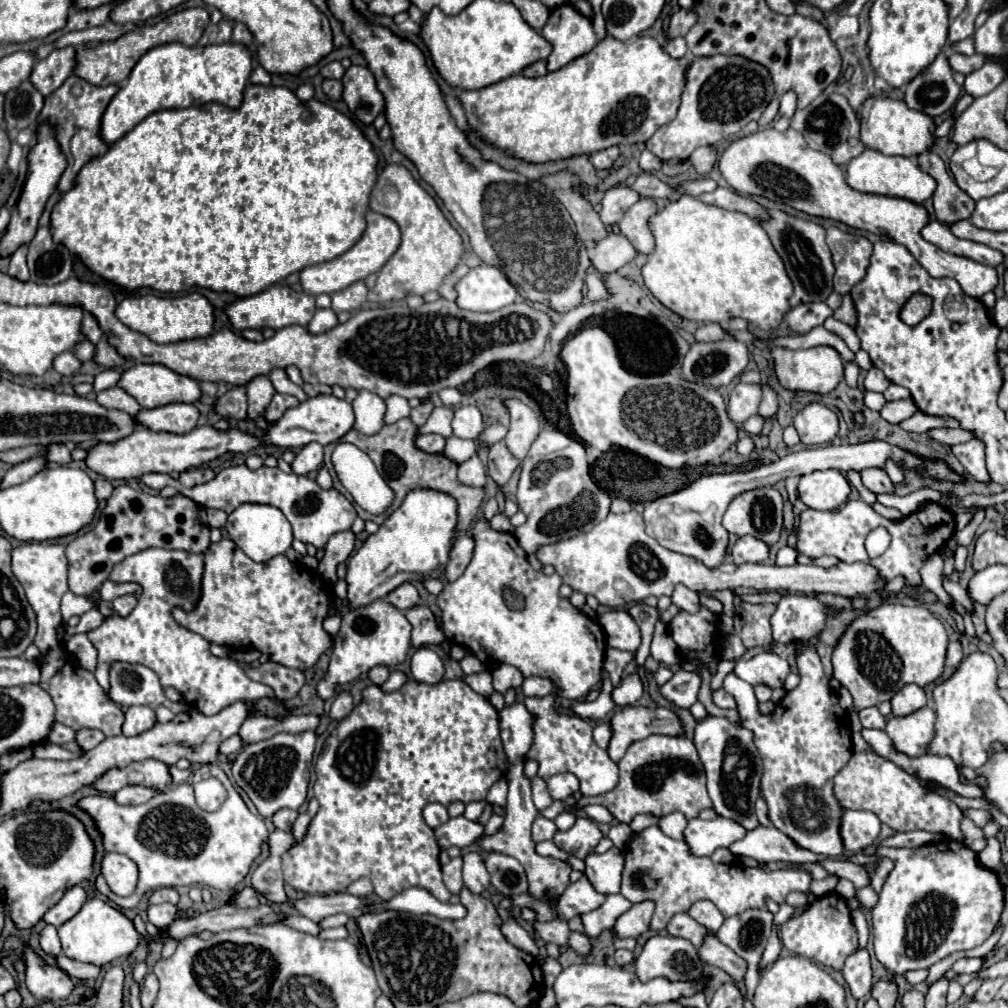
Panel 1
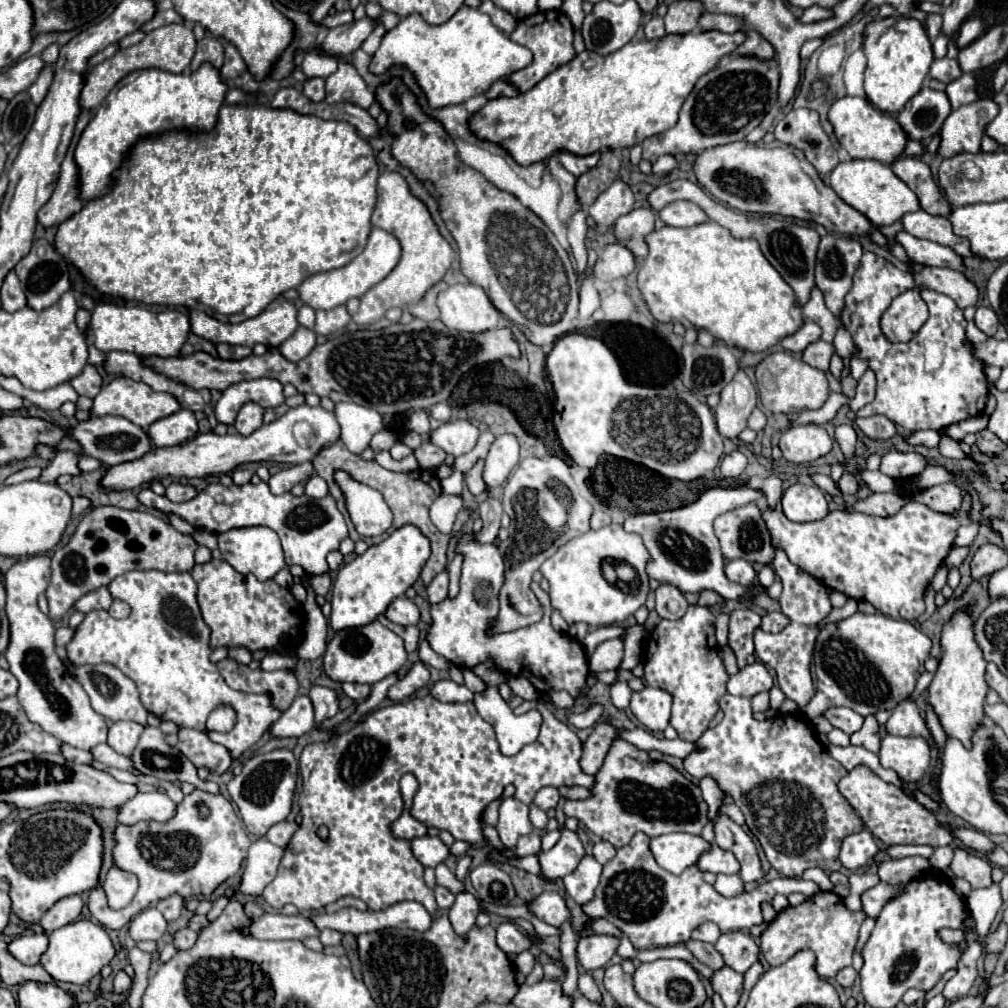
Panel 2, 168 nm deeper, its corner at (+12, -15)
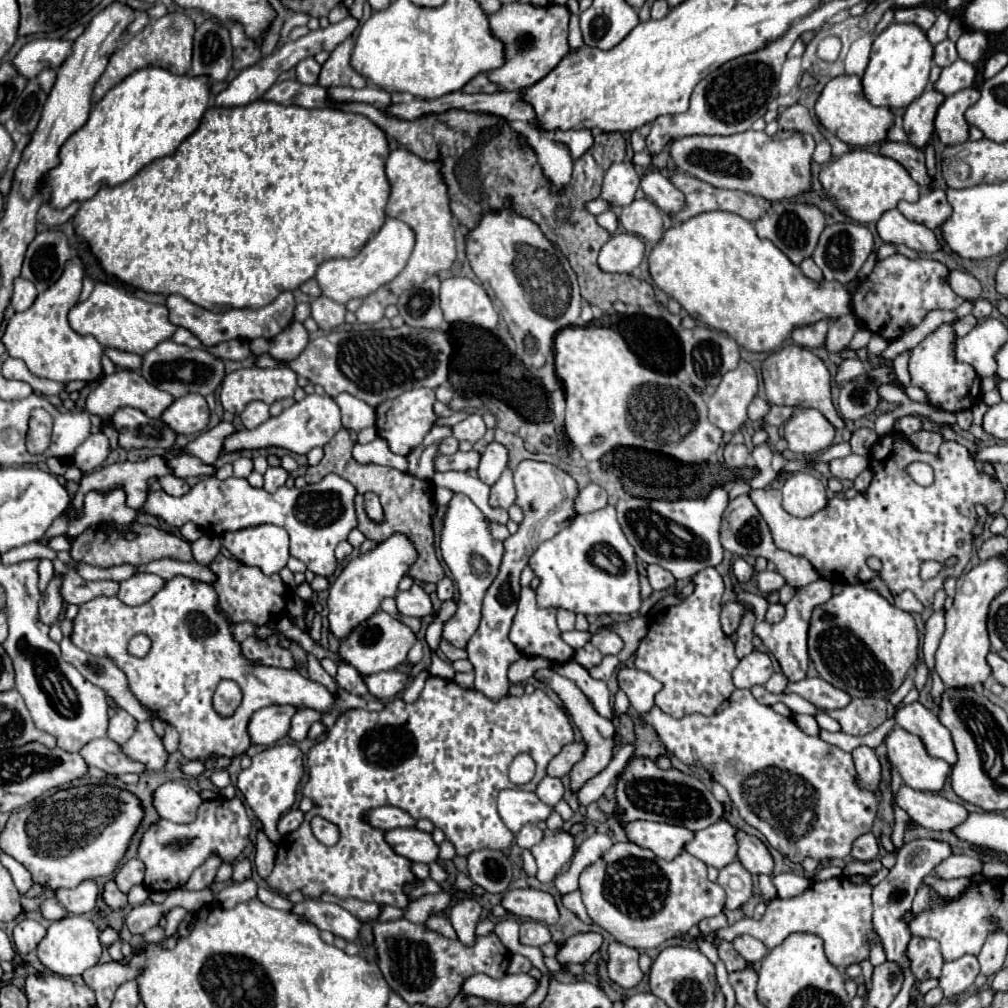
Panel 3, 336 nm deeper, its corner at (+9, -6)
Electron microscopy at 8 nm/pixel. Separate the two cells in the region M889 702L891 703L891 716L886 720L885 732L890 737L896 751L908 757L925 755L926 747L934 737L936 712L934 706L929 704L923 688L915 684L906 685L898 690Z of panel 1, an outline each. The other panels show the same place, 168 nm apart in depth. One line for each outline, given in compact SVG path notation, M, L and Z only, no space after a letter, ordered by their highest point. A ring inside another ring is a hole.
M909 684L898 690L896 695L889 700L891 703L891 716L903 717L918 711L929 704L923 688L915 684Z
M928 704L910 715L889 716L885 732L896 751L908 757L920 757L925 755L926 747L934 737L935 721L935 708Z

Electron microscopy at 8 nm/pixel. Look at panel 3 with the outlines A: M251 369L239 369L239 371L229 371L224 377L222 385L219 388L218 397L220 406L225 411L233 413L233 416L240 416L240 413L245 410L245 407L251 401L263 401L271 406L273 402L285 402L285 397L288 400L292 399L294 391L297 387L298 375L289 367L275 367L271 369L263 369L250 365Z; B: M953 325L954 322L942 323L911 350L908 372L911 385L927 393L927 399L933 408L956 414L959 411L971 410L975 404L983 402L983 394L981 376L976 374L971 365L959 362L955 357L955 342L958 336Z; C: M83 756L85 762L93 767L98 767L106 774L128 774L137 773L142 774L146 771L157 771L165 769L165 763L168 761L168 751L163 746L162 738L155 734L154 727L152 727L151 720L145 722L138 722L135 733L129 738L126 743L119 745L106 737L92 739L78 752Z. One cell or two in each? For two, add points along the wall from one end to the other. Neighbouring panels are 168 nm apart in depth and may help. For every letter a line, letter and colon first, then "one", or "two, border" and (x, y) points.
A: one
B: one
C: two, border (120, 745), (120, 750), (129, 759), (139, 762), (146, 769)

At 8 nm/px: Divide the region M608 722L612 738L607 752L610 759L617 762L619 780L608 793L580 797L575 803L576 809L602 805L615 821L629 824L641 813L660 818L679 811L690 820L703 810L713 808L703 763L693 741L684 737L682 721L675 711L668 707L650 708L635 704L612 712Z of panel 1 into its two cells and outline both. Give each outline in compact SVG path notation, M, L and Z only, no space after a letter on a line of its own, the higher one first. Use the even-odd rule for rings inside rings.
M629 705L612 712L608 722L612 738L607 752L614 762L626 754L631 743L650 735L685 736L680 717L668 707Z
M650 735L628 746L626 754L617 762L619 780L608 793L582 796L575 803L576 809L586 805L604 806L615 821L629 824L633 817L650 813L658 818L679 811L688 820L703 810L712 809L713 803L707 791L707 779L696 746L685 737Z

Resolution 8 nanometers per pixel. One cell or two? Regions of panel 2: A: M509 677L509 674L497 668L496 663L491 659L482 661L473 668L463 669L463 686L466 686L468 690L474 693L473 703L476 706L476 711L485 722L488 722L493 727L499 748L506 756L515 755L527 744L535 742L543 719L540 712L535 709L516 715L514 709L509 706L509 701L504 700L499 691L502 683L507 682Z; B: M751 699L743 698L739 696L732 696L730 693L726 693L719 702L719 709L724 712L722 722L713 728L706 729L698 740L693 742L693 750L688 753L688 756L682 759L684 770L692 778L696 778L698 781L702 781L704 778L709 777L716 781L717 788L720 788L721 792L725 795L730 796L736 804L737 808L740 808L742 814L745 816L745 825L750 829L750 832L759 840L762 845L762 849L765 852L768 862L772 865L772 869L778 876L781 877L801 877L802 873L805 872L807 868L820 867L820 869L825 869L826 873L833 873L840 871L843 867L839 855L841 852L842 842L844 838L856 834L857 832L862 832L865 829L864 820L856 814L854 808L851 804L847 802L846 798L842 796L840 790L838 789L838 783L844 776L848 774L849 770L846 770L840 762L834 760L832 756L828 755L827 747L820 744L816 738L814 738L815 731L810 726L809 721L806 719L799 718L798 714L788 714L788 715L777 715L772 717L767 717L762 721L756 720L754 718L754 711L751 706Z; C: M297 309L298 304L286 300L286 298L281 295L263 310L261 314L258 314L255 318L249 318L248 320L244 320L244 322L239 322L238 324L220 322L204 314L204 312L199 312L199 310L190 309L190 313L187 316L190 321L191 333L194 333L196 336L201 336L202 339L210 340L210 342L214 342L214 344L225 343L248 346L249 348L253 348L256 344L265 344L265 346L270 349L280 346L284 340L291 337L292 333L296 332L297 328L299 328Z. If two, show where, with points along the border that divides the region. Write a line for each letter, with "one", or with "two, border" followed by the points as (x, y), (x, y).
A: two, border (469, 670), (483, 683), (483, 688), (474, 693)
B: one
C: one

